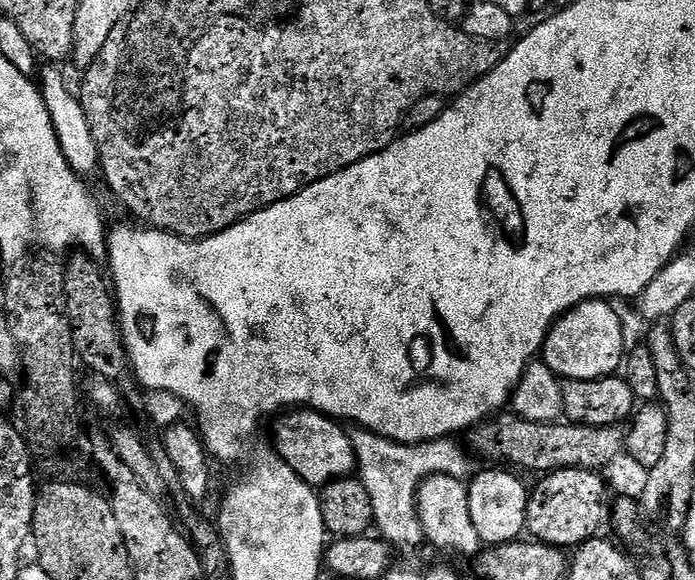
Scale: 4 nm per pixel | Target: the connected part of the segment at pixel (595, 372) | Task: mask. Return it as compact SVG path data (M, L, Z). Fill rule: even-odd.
M587 300L574 306L548 331L542 359L555 376L564 380L597 380L614 376L625 363L624 324L608 300Z

